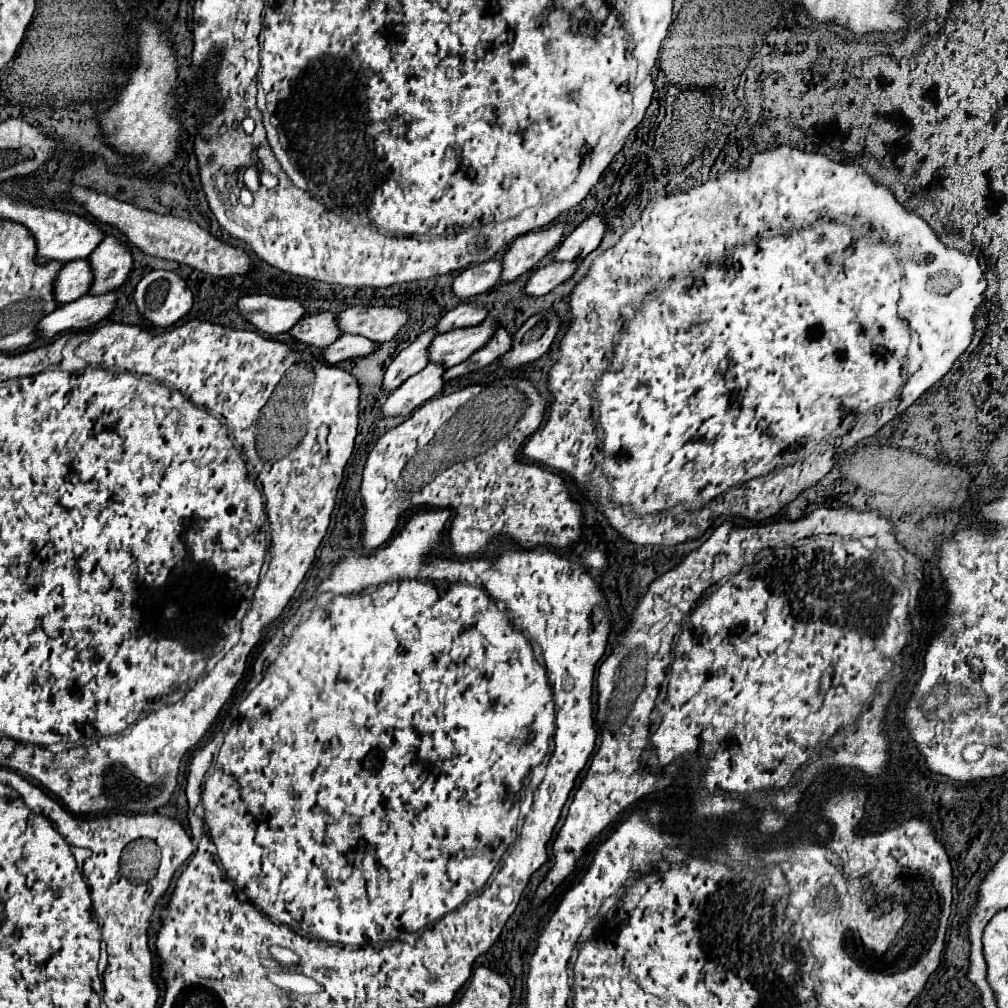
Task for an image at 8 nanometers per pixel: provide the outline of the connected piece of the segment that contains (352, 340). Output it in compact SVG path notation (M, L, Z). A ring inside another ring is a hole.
M341 334L331 346L321 350L321 360L325 364L339 364L341 360L347 358L357 358L357 356L367 356L375 350L375 342L369 342L367 338L353 336L353 334Z

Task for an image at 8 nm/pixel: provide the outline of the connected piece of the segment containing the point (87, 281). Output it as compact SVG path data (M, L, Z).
M73 260L67 266L63 266L53 284L57 306L75 302L77 298L85 296L91 288L91 282L93 282L93 274L89 270L87 260Z

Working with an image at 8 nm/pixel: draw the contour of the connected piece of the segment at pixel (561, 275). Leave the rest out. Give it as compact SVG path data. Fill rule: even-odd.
M551 262L533 272L533 276L525 284L525 294L531 298L539 298L549 294L555 286L565 282L577 268L577 262Z

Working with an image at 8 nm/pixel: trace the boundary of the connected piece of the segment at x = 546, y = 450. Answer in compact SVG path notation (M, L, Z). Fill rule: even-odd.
M777 146L777 148L771 148L771 150L761 150L761 152L755 152L755 154L753 154L753 156L751 156L751 162L749 162L749 166L747 166L747 168L743 168L743 170L729 170L729 172L725 172L725 174L721 174L721 176L719 176L719 178L713 178L713 180L707 180L707 182L703 182L703 184L699 184L699 186L693 186L693 188L691 188L691 190L687 190L687 192L679 192L679 194L671 194L671 196L663 196L663 198L657 198L657 200L653 200L653 202L655 202L655 204L653 204L653 206L655 206L655 208L653 208L653 206L651 206L651 204L649 204L649 208L645 208L645 210L643 210L643 212L641 212L641 214L639 214L639 220L637 220L637 222L635 222L635 226L633 226L633 228L629 228L629 230L627 230L627 232L625 232L625 234L623 234L623 236L621 236L621 240L619 240L619 242L617 242L617 244L615 244L615 246L613 246L613 248L609 248L609 250L607 250L607 252L605 252L605 254L601 254L601 256L597 256L597 258L595 258L595 262L593 262L593 266L591 266L591 268L589 268L589 272L587 272L587 276L585 276L585 278L583 278L583 282L581 282L581 284L577 284L577 286L575 286L575 288L573 288L573 292L571 292L571 294L573 294L573 306L571 306L571 308L569 308L569 314L571 314L571 324L569 324L569 328L567 328L567 332L565 332L565 336L563 336L563 338L561 338L561 342L559 342L559 352L561 352L561 356L559 356L559 360L557 360L557 362L555 362L555 364L553 364L553 366L551 366L551 370L549 370L549 392L551 392L551 396L553 396L553 402L551 402L551 404L549 404L549 416L547 416L547 422L545 422L545 424L543 424L543 426L539 426L539 430L537 430L537 432L535 432L535 434L533 434L533 436L531 436L531 438L529 438L529 440L527 440L527 442L525 442L525 444L523 444L523 448L521 448L521 454L523 454L523 456L525 456L525 458L529 458L529 460L533 460L533 462L537 462L537 464L545 464L545 466L547 466L547 468L549 468L549 466L551 466L551 468L553 468L553 470L557 470L557 472L563 472L563 474L567 474L567 476L571 476L571 478L573 478L573 480L575 480L575 484L585 484L585 480L587 480L587 478L589 478L589 474L591 474L591 472L593 472L593 468L595 468L595 460L593 460L593 454L595 454L595 452L597 452L597 448L595 448L595 434L599 434L599 430L597 430L597 426L595 426L595 424L593 424L593 420L591 420L591 404L593 404L593 398L595 398L595 402L597 402L597 410L599 410L599 426L601 426L601 432L603 432L603 440L601 440L601 454L603 454L603 460L601 460L601 462L599 462L599 464L597 464L597 468L599 468L599 472L601 472L601 474L603 474L603 476L605 476L605 478L607 478L607 482L609 482L609 484L611 484L611 490L609 490L609 500L611 500L611 502L613 502L613 504L619 504L619 506L617 506L617 508L615 508L615 514L611 514L611 516L607 516L607 520L609 520L609 524L611 524L611 526L613 526L613 528L615 528L615 530L617 530L617 532L619 532L619 534L621 534L621 536L623 536L623 538L625 538L625 540L629 540L629 542L633 542L633 544L641 544L641 546L657 546L657 544L659 544L659 546L675 546L675 544L683 544L683 542L687 542L687 540L697 540L697 538L699 538L699 536L701 536L701 534L703 534L703 532L705 532L705 530L707 530L707 528L709 528L709 526L711 526L711 518L713 518L713 512L717 512L717 514L729 514L729 516L739 516L739 518L743 518L743 520L751 520L751 522L763 522L763 520L767 520L767 518L771 518L771 516L775 516L775 514L777 514L777 512L779 512L779 510L781 510L781 508L785 508L785 506L787 506L787 504L789 504L789 502L793 502L793 500L795 500L795 498L797 498L797 496L799 496L799 494L801 494L801 492L803 492L803 490L807 490L807 488L811 488L811 486L815 486L815 484L817 484L817 482L819 482L819 480L821 480L821 478L825 478L825 476L827 476L827 474L829 474L829 472L831 472L831 470L833 470L833 467L834 467L834 466L835 466L835 465L836 465L836 464L837 464L837 463L838 463L838 461L839 461L839 460L840 460L840 459L841 459L841 458L842 458L842 457L843 457L843 456L844 456L844 454L846 454L846 453L847 453L847 452L848 452L848 451L849 451L849 448L853 448L853 446L856 446L856 445L857 445L857 444L858 444L858 443L860 443L860 442L861 442L861 440L864 440L864 439L865 439L865 438L868 438L868 437L871 437L871 436L873 436L873 435L875 435L875 433L876 433L876 432L877 432L877 431L878 431L878 430L879 430L879 428L881 428L881 426L885 426L885 424L887 424L887 422L889 422L889 420L893 420L893 419L894 419L894 418L895 418L895 416L899 416L899 414L901 414L901 413L902 413L902 412L905 412L905 410L907 410L907 408L909 408L909 406L911 406L911 404L913 404L913 402L915 402L915 400L917 400L917 399L918 399L918 398L919 398L919 397L920 397L920 396L921 396L921 395L922 395L922 394L923 394L923 392L925 392L925 390L929 390L929 388L931 388L931 386L933 386L933 384L935 384L935 382L939 382L939 380L941 380L941 378L943 378L943 376L945 376L945 374L947 374L947 372L949 372L949 370L951 370L951 366L953 366L953 364L955 364L955 360L957 360L957 358L959 358L959 356L961 356L961 354L963 354L963 352L965 352L965 350L967 350L967 346L969 346L969 344L971 344L971 340L973 340L973 334L975 334L975 320L973 320L973 318L975 318L975 316L977 316L977 308L979 308L979 306L981 306L981 304L983 304L983 298L985 298L985 296L983 296L983 294L985 294L985 290L987 290L987 278L985 278L985 272L983 272L983 270L981 270L981 266L979 266L979 260L977 260L977 258L975 258L975 256L971 256L971 254L963 254L963 252L961 252L961 250L955 250L955 248L947 248L947 246L945 246L945 244L943 244L943 242L941 242L941 240L939 240L939 238L937 238L937 234L935 234L935 230L933 230L933 228L931 228L931 226L929 226L929 224L927 224L927 222L925 222L925 220L923 220L923 218L921 218L921 216L917 216L917 214L915 214L915 212L909 212L909 210L905 210L905 208L903 208L903 206L901 206L901 204L899 204L899 202L897 202L897 198L895 198L895 194L893 194L893 192L891 192L891 190L889 190L889 188L887 188L887 186L881 186L881 184L877 184L877 182L875 182L875 180L873 180L873 178L871 178L871 174L869 174L869 172L867 172L867 170L865 170L865 168L863 168L863 166L859 166L859 164L839 164L839 162L833 162L833 160L829 160L829 158L827 158L827 156L823 156L823 154L815 154L815 152L803 152L803 150L799 150L799 148L791 148L791 146ZM857 216L863 216L863 220L867 220L867 222L869 222L869 226L871 226L871 228L873 228L873 230L877 230L877 232L879 232L879 236L883 236L883 240L885 240L885 242L883 242L883 240L881 240L881 238L875 238L875 236L873 236L873 234L871 234L871 230L867 230L867 226L865 226L865 228L855 228L855 220L857 220ZM887 242L897 242L897 248L909 248L909 252L911 252L911 256L909 256L909 260L903 260L903 262L901 262L901 260L899 260L899 258L897 258L897 254L895 254L895 248L893 248L893 244L887 244ZM901 266L903 266L903 268L905 268L905 272L907 272L907 274L905 274L905 284L903 284L903 288L901 288L901 300L899 300L899 280L901 280L901 278L903 278L903 270L901 270ZM649 292L653 292L653 298L649 298L649 302L641 302L641 298L643 298L643 296L645 296L645 294L649 294ZM623 306L633 306L633 318L631 318L631 320L627 320L627 322L623 322L623 320L621 320L621 308L623 308ZM911 333L916 333L916 334L917 334L917 335L918 335L918 341L919 341L919 344L921 344L921 352L922 352L922 354L923 354L923 361L924 361L924 359L925 359L925 362L923 362L923 366L921 366L921 370L919 370L919 372L917 372L917 374L913 374L913 376L908 376L908 375L907 375L907 370L906 370L906 364L905 364L905 363L906 363L906 360L907 360L907 354L908 354L908 349L907 349L907 348L909 348L909 344L911 344ZM861 418L863 418L863 421L864 421L864 424L866 424L866 425L867 425L867 426L863 426L863 424L861 424L861 426L859 426L859 428L853 428L853 427L855 427L855 426L856 426L856 424L857 424L857 422L858 422L858 421L859 421L859 420L860 420L860 419L861 419ZM621 506L623 506L623 508L627 508L627 510L629 510L629 512L631 512L631 514L637 514L637 516L641 516L641 518L627 518L627 516L623 516L623 514L625 514L625 512L623 512L623 508L621 508ZM671 510L681 510L681 512L693 512L693 514L681 514L681 516L677 516L677 514L673 514L673 512L671 512Z

